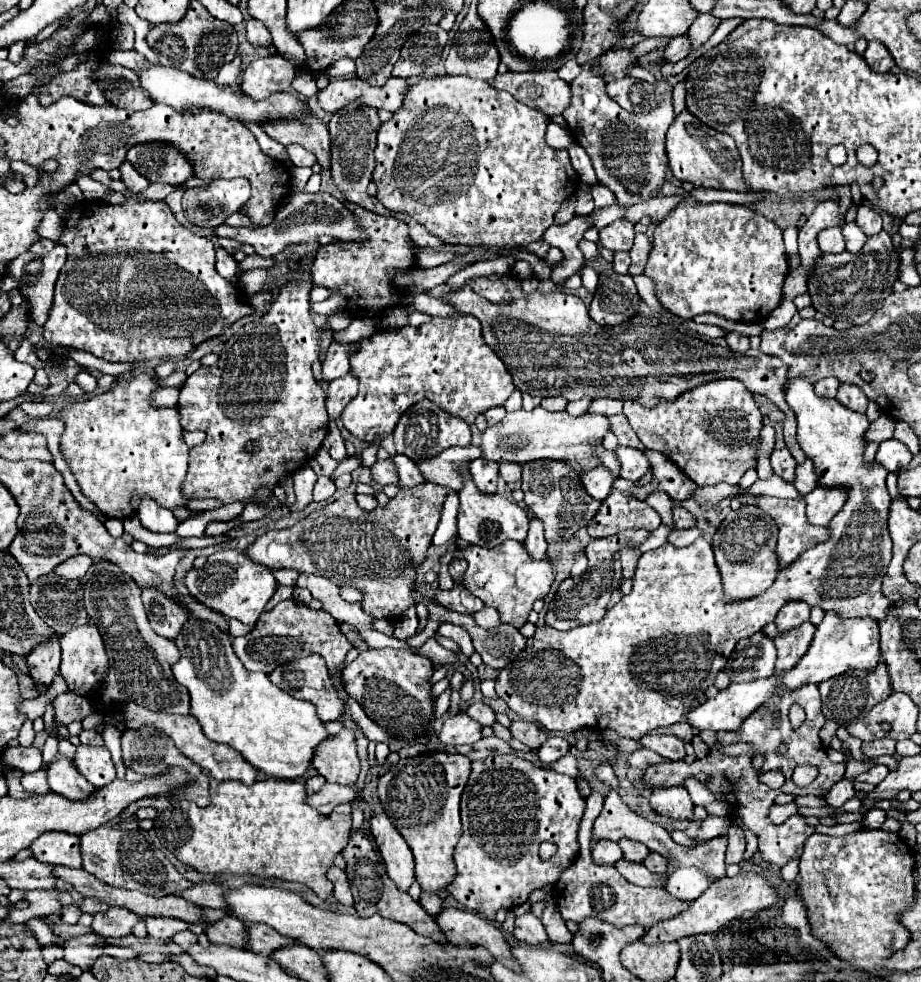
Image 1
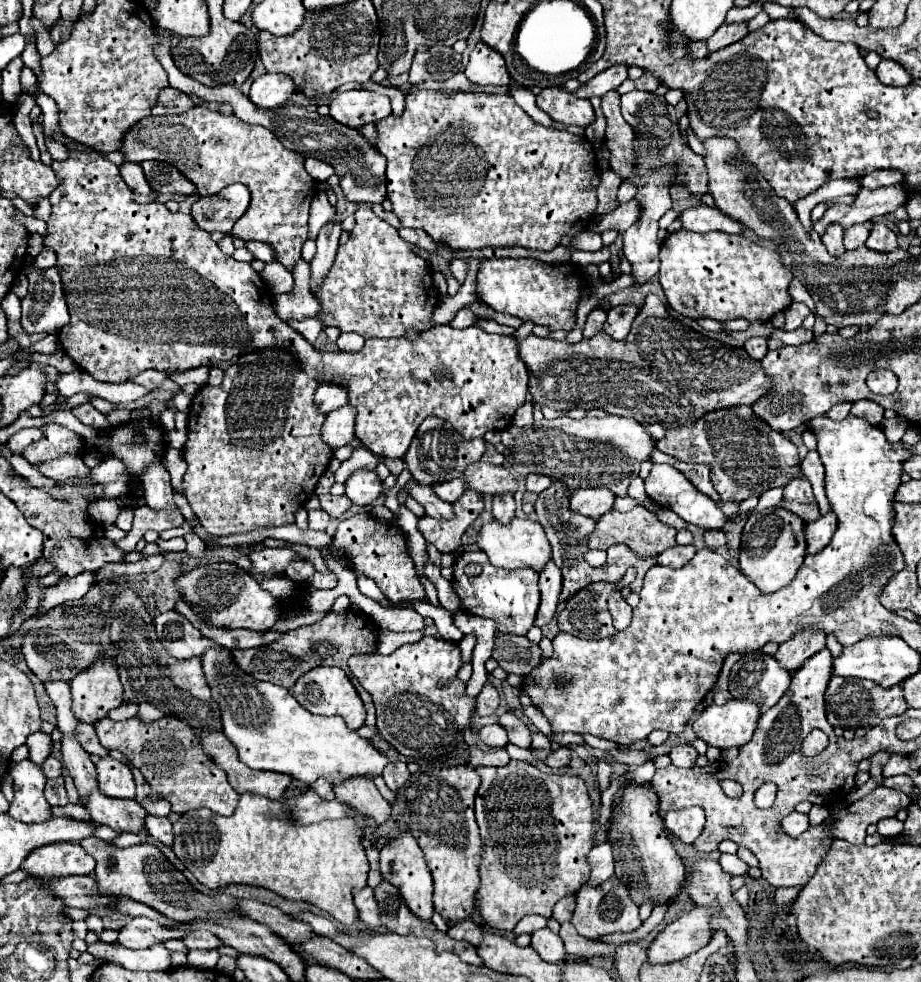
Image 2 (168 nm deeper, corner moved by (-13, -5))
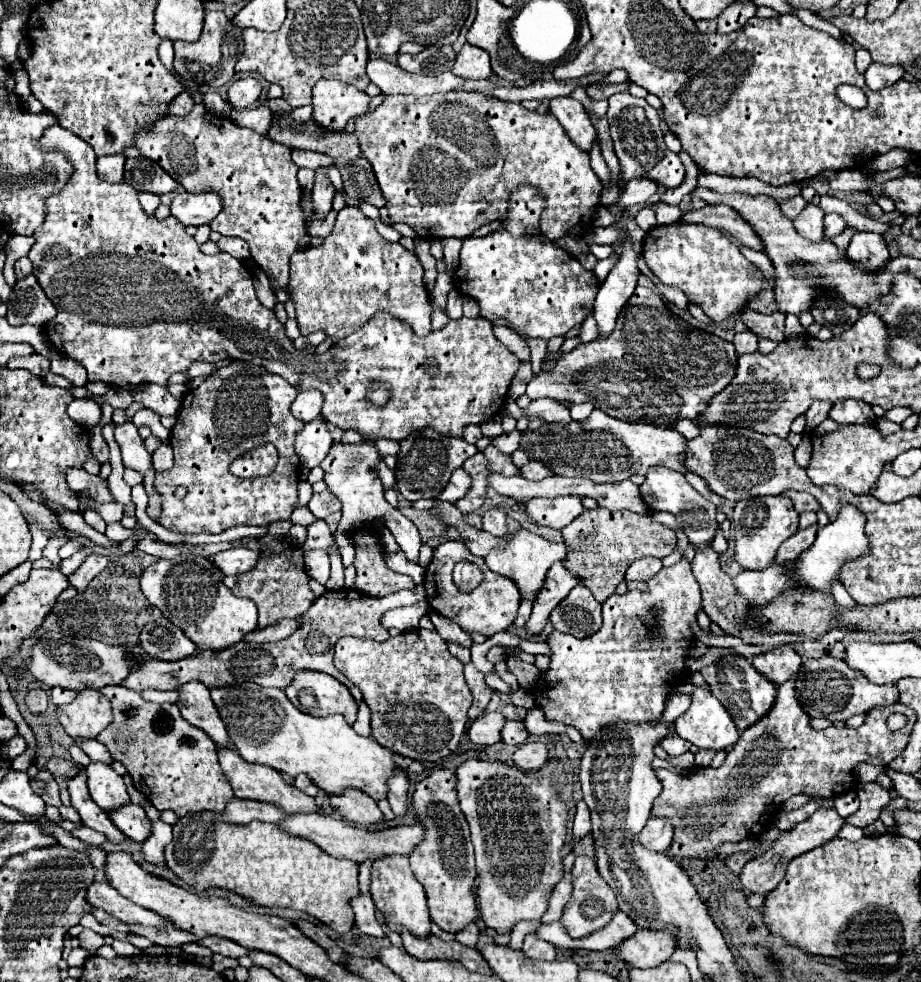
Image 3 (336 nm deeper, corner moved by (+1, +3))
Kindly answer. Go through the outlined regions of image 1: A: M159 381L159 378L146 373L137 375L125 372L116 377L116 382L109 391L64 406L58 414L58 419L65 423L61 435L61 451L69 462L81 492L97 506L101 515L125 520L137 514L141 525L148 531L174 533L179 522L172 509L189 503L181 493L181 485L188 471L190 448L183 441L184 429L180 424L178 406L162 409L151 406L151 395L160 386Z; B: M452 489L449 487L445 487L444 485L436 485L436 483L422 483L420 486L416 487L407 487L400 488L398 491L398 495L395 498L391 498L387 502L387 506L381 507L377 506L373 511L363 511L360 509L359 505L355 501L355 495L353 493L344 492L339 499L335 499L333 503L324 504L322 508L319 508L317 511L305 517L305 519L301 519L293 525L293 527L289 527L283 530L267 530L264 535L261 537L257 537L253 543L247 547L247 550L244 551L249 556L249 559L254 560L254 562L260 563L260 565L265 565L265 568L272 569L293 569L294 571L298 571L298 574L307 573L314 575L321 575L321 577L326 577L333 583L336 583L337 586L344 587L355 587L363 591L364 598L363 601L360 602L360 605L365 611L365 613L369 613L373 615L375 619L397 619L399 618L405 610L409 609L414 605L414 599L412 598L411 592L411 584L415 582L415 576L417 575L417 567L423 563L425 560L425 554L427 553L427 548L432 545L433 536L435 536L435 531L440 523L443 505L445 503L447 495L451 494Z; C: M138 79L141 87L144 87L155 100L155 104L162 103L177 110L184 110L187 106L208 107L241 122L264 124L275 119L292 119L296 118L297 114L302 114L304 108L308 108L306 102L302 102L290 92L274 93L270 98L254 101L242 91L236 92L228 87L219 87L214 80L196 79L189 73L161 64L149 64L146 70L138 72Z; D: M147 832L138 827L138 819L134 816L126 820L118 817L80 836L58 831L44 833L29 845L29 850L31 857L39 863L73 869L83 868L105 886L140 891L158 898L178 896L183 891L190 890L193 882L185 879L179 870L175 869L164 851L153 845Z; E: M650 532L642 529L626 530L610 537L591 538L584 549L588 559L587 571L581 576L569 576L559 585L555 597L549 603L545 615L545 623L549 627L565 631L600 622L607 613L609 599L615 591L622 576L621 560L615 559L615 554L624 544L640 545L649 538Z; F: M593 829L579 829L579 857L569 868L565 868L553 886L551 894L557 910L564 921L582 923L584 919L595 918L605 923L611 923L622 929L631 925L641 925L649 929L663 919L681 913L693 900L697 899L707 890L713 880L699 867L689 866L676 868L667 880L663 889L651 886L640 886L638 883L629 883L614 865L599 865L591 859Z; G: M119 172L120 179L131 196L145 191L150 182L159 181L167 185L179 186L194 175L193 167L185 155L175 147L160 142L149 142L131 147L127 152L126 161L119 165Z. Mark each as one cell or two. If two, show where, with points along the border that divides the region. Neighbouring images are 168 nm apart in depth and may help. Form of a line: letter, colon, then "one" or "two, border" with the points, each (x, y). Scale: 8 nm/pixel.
A: two, border (171, 510), (147, 496), (138, 504), (136, 513)
B: one
C: one
D: two, border (79, 836), (78, 844), (82, 867)
E: one
F: two, border (664, 887), (675, 898), (689, 902)
G: two, border (126, 159), (139, 173), (150, 181)

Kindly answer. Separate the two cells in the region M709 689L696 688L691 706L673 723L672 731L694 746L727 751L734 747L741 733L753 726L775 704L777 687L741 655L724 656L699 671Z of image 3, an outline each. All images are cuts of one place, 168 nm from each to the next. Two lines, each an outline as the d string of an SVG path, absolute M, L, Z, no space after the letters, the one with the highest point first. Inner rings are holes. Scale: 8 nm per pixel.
M741 655L724 656L699 671L714 697L724 705L739 733L753 726L775 704L777 687L752 666L751 659Z
M697 687L691 700L691 706L688 710L673 723L672 731L700 749L727 751L734 747L734 744L740 739L741 733L736 729L724 705L714 697L712 691Z

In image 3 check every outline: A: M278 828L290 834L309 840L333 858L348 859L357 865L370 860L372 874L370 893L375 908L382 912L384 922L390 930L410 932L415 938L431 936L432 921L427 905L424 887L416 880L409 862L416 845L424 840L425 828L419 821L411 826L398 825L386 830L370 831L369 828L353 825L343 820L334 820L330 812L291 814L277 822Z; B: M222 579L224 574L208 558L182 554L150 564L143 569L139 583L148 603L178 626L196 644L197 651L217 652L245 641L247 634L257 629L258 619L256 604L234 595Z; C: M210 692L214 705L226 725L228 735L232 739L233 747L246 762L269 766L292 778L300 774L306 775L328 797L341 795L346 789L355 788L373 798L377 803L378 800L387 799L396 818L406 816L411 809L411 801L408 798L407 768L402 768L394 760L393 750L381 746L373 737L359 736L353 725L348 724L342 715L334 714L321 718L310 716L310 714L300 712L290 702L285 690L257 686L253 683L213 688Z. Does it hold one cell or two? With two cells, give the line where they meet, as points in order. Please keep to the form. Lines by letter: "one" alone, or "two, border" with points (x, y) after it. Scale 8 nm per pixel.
A: two, border (408, 857), (406, 855), (393, 854), (371, 861)
B: one
C: two, border (405, 774), (403, 772), (395, 773), (387, 781), (387, 798)

